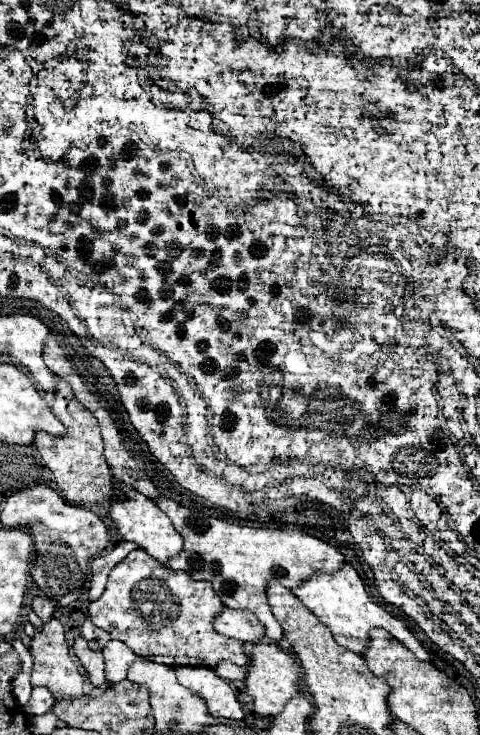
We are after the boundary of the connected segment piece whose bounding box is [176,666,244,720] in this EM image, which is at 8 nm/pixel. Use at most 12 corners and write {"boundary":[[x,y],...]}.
{"boundary":[[178,666],[180,684],[200,692],[216,716],[244,718],[234,688],[204,666]]}

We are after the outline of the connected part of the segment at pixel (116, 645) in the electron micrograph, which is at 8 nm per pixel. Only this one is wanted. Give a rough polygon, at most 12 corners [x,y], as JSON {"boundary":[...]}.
{"boundary":[[110,640],[104,650],[106,680],[126,678],[138,658],[124,642]]}

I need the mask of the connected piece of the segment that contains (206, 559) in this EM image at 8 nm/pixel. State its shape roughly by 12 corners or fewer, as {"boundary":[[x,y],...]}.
{"boundary":[[156,502],[184,538],[170,560],[246,606],[294,652],[266,588],[336,574],[344,554],[294,526],[272,530]]}

